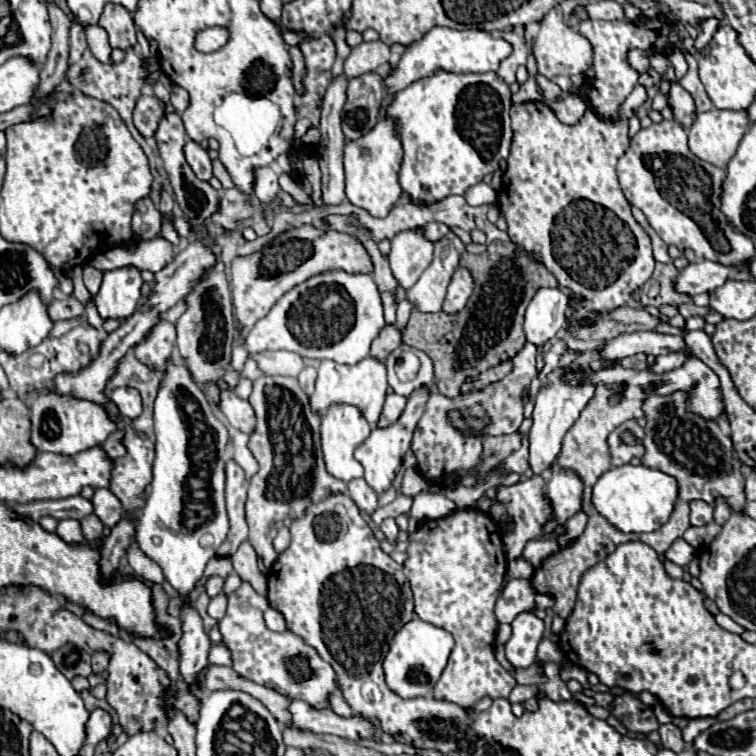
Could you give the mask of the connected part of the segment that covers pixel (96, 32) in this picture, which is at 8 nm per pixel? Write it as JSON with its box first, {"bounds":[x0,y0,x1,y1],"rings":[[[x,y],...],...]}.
{"bounds":[86,26,112,64],"rings":[[[88,26],[86,28],[86,40],[88,40],[88,48],[92,50],[92,54],[100,62],[112,64],[112,60],[110,60],[112,48],[108,44],[108,36],[106,36],[106,30],[104,28],[100,28],[100,26]]]}

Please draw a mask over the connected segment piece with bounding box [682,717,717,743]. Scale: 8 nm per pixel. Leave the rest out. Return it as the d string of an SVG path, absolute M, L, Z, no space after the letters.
M716 717L691 719L689 721L689 724L684 729L682 729L683 740L687 743L692 743L694 739L698 736L698 734L707 730L716 722L717 722Z

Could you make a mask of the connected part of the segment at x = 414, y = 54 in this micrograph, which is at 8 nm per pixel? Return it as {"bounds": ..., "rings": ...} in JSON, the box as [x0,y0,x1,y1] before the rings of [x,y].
{"bounds":[382,26,512,96],"rings":[[[436,26],[430,32],[426,32],[426,36],[422,36],[422,40],[418,40],[406,48],[406,52],[402,54],[398,64],[394,64],[392,70],[382,78],[382,84],[384,84],[386,94],[394,96],[402,88],[410,86],[414,80],[432,76],[436,70],[458,72],[458,74],[490,72],[490,70],[496,72],[498,64],[506,56],[510,56],[510,52],[512,52],[512,46],[506,40],[492,38],[492,34],[488,34],[488,32],[482,32],[482,30],[462,30],[460,32],[460,30]]]}

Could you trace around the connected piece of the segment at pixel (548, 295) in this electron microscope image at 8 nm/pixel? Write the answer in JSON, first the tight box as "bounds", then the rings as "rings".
{"bounds":[526,288,570,346],"rings":[[[540,288],[526,310],[526,340],[536,346],[552,340],[556,332],[566,326],[568,304],[570,296],[564,294],[560,288]]]}

